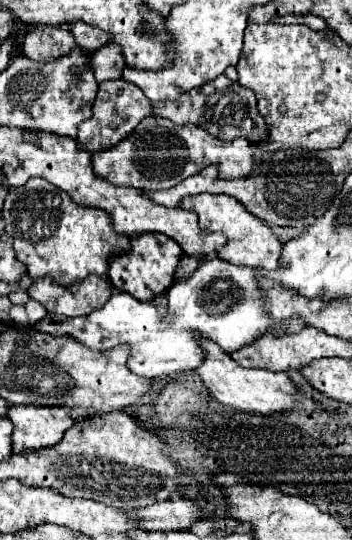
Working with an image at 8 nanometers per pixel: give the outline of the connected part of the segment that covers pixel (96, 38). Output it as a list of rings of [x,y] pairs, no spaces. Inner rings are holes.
[[[72,23],[68,29],[74,33],[76,43],[78,43],[82,49],[86,47],[88,53],[98,51],[98,49],[100,49],[102,45],[106,45],[108,39],[110,39],[110,35],[108,35],[106,31],[100,31],[98,27],[90,27],[90,25],[86,25],[86,23]]]

